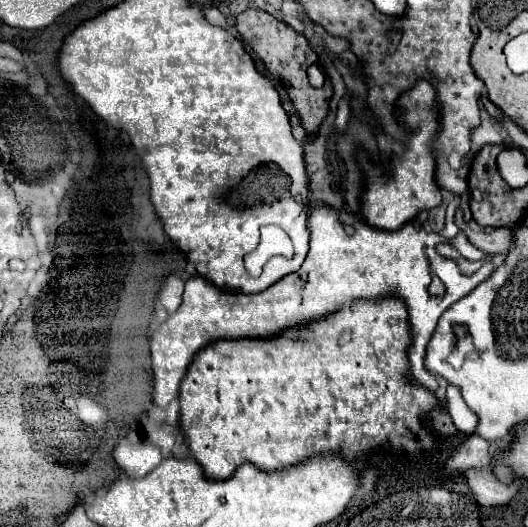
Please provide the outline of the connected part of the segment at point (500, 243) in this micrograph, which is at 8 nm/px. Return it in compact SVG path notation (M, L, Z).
M456 221L456 225L460 225L460 231L468 237L468 241L472 241L472 245L482 249L486 255L506 255L512 249L512 231L508 227L498 227L486 233L482 229L470 229L466 221Z

